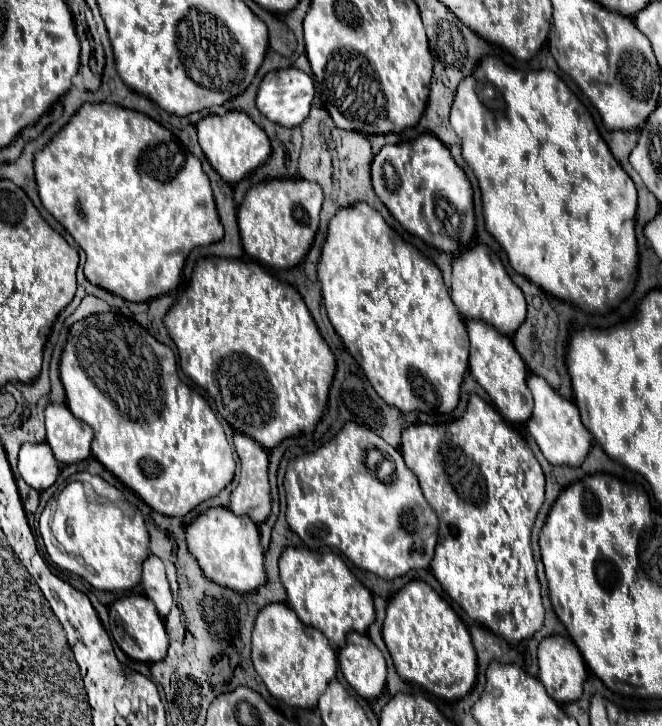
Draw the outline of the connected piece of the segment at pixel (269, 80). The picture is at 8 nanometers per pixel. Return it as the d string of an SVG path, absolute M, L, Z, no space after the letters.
M297 68L273 70L273 72L265 74L265 78L259 84L259 90L257 90L257 108L271 122L277 122L277 124L281 124L285 128L293 128L293 126L299 126L307 118L311 102L313 102L313 94L315 94L313 80L305 72L301 72Z

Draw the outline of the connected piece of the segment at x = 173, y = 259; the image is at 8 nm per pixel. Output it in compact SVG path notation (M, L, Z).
M83 104L53 140L35 154L35 180L45 210L85 250L87 280L129 302L147 302L175 290L189 252L223 236L201 162L153 118L115 104Z

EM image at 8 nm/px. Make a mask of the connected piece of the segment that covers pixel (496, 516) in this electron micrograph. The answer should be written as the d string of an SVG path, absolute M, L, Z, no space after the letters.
M471 394L467 410L451 424L411 424L403 430L401 454L417 474L429 506L441 516L439 540L431 570L443 590L467 612L469 618L497 630L511 644L531 638L543 624L543 604L535 560L531 550L531 528L545 500L545 474L511 424L489 402Z

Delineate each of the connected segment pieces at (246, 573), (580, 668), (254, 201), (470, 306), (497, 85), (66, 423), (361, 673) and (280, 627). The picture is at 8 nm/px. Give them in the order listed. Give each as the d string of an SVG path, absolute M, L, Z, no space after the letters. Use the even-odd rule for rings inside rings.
M207 508L185 528L185 542L207 580L241 594L253 592L265 584L259 528L249 518L237 516L229 508Z
M557 634L543 638L537 660L539 680L555 702L567 704L581 696L587 668L583 656L569 638Z
M275 178L251 186L237 212L245 254L267 268L293 268L299 264L319 228L321 202L321 186L301 178Z
M483 242L471 244L453 258L453 284L451 298L463 318L477 318L493 324L499 332L511 336L525 320L527 304L523 292L509 278L499 256Z
M487 56L477 65L475 74L467 76L465 80L461 80L461 84L457 88L457 94L455 94L453 108L451 108L451 124L453 124L453 130L457 132L457 136L461 138L463 160L471 166L471 170L475 172L475 176L479 180L479 188L481 188L481 196L483 196L485 226L487 226L489 234L503 246L503 250L507 252L509 262L511 262L511 266L515 268L517 274L529 278L533 284L537 284L545 292L557 296L559 300L573 302L573 304L577 304L579 308L583 308L587 312L609 310L609 308L613 308L615 304L619 304L621 300L625 300L631 294L631 290L635 286L635 272L637 272L637 238L635 238L637 190L635 190L635 184L625 174L621 164L613 158L607 142L599 134L599 130L595 126L595 120L589 114L589 110L583 104L579 104L579 100L575 98L571 88L561 78L557 78L557 74L553 74L548 69L529 70L527 72L517 70L507 66L499 58ZM483 78L491 86L487 86L487 88L481 86L481 90L479 90L479 82ZM501 100L503 100L505 108L501 110L503 112L503 120L499 122L495 112L497 112L497 106L501 106Z
M47 404L45 408L47 444L61 464L75 464L91 456L93 430L77 420L65 404Z
M351 632L347 636L347 644L339 650L339 668L355 692L365 700L377 698L385 688L385 658L367 634Z
M283 602L267 604L259 610L253 628L251 660L267 690L277 700L297 708L315 708L319 696L337 672L337 654L329 648L327 638L315 628L309 630Z

